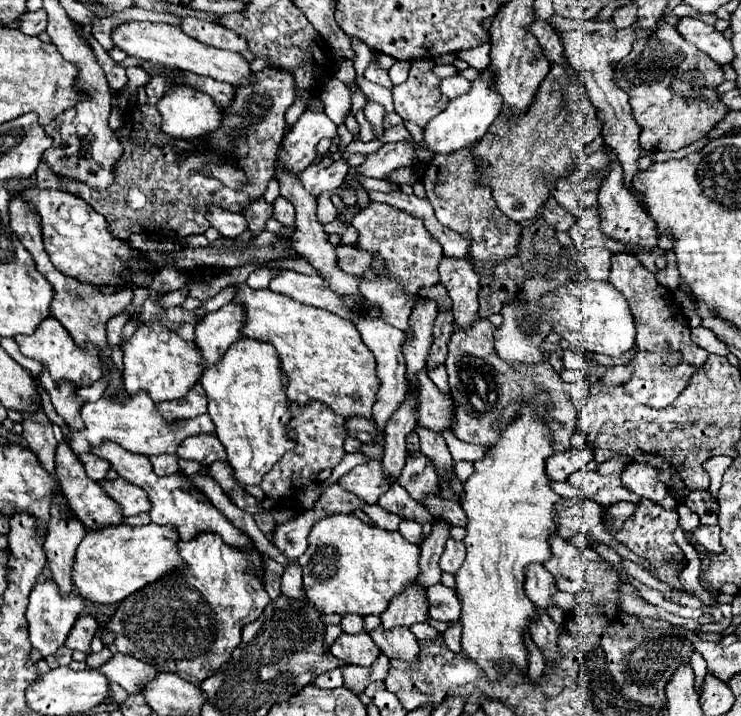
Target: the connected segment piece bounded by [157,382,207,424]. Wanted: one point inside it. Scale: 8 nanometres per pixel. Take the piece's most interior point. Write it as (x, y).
(193, 404)

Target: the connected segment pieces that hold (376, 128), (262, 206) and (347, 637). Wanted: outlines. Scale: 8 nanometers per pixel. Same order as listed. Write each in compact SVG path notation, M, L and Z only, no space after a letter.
M369 102L363 112L365 112L367 120L369 120L371 126L373 126L373 134L375 134L373 140L381 140L381 136L383 136L383 132L385 132L385 128L383 128L383 114L385 114L385 108L383 108L381 104L377 104L377 102Z
M259 198L257 202L253 202L253 204L243 212L243 216L247 218L249 230L251 230L253 234L263 232L265 222L271 218L271 214L273 214L273 206L265 204L265 200L263 200L263 198Z
M341 634L335 644L331 646L331 654L347 664L355 666L371 666L371 662L377 660L381 650L377 650L377 644L371 640L369 634Z

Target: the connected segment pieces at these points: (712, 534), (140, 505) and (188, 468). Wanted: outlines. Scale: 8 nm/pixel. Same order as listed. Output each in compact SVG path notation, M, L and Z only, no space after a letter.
M699 526L691 532L685 534L687 538L695 540L709 552L721 552L721 542L719 542L719 526Z
M103 478L99 486L109 498L113 498L121 506L123 516L135 516L141 512L149 512L149 498L143 492L143 488L137 488L135 484L129 484L123 478L115 478L115 480Z
M179 460L179 468L181 468L181 472L183 474L187 474L187 476L191 476L191 474L195 474L195 472L209 472L207 470L207 466L201 466L199 462L193 462L193 460Z

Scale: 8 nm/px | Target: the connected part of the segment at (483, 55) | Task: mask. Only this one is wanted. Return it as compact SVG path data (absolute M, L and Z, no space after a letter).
M484 43L479 47L464 50L457 53L458 58L467 62L471 67L477 69L478 71L487 68L490 62L490 43Z

